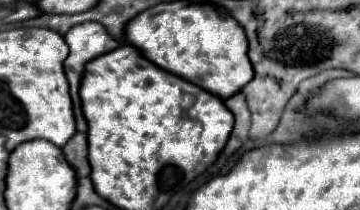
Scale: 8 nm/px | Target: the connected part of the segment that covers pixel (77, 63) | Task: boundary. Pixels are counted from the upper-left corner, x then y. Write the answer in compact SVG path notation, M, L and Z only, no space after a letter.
M83 22L83 24L73 26L73 30L69 30L69 34L65 34L65 42L71 50L65 60L65 74L67 74L67 80L71 86L71 96L75 100L75 116L77 116L77 120L83 122L81 100L79 100L77 92L79 92L85 64L101 54L115 50L119 46L119 42L113 36L109 36L105 26L101 26L99 22Z

